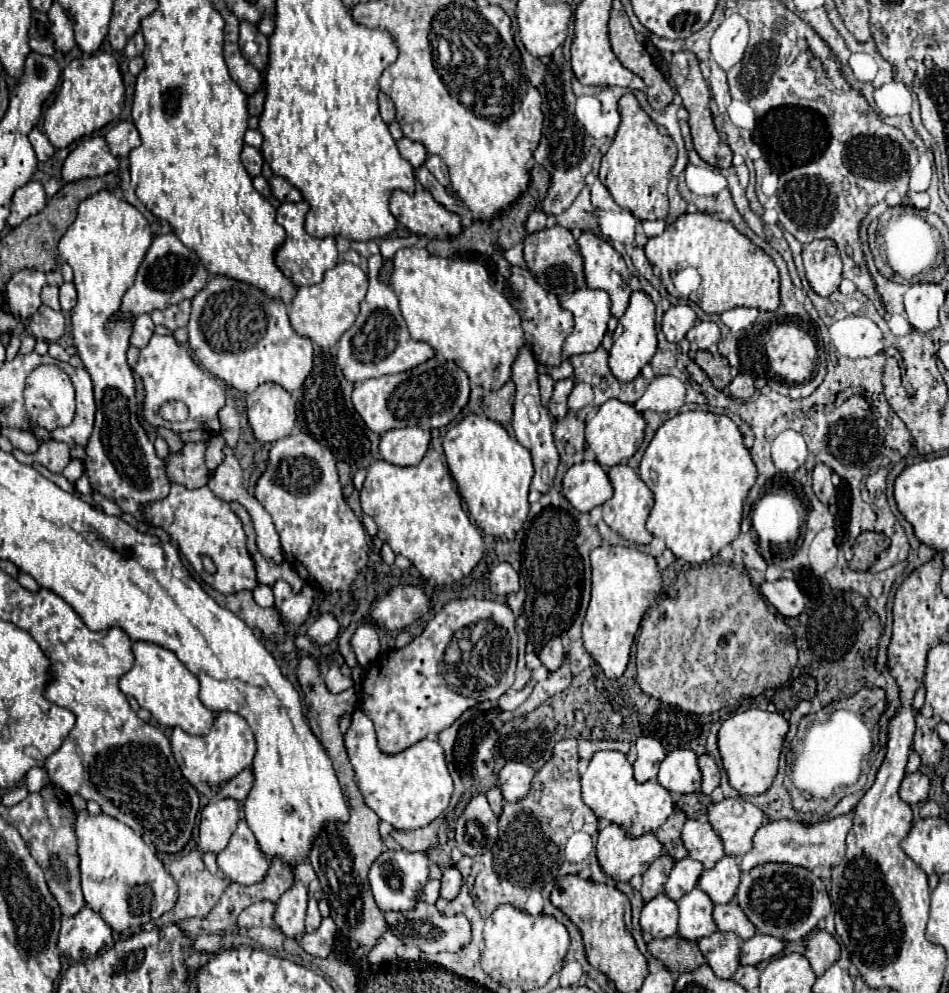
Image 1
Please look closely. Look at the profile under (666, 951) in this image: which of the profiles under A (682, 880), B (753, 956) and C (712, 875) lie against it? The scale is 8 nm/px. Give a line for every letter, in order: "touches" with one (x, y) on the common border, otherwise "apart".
A: apart
B: apart
C: apart

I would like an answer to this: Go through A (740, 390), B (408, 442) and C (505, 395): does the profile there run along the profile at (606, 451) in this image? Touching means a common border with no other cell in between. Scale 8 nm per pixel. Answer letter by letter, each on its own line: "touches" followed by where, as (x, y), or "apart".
A: apart
B: apart
C: apart

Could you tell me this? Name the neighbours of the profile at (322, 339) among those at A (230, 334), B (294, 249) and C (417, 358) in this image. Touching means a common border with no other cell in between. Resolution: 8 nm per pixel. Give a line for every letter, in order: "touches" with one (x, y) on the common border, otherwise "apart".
A: touches (295, 330)
B: touches (321, 280)
C: touches (359, 309)

